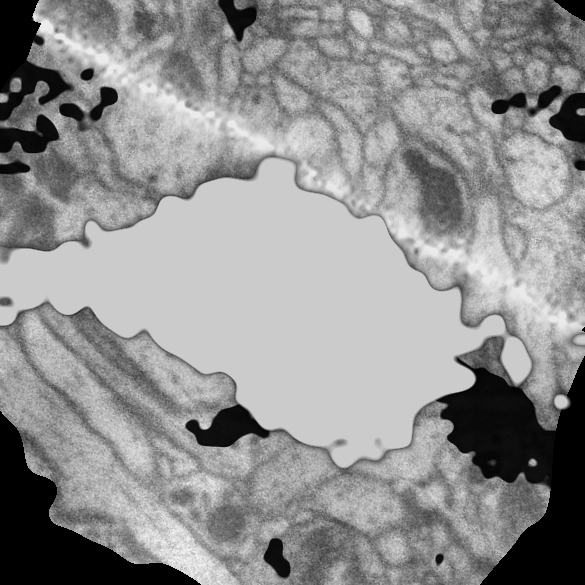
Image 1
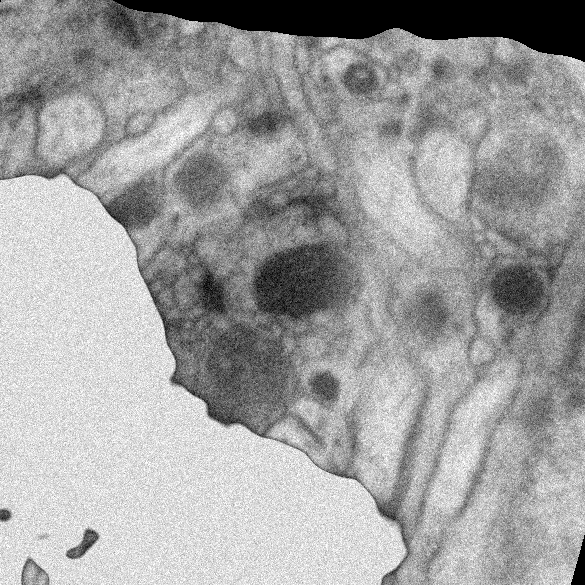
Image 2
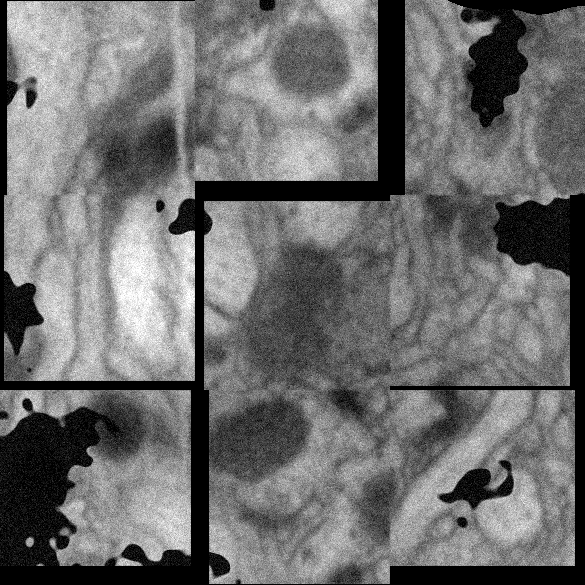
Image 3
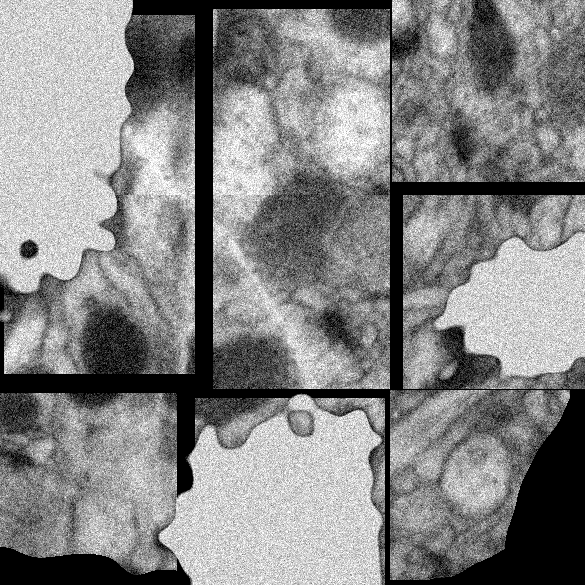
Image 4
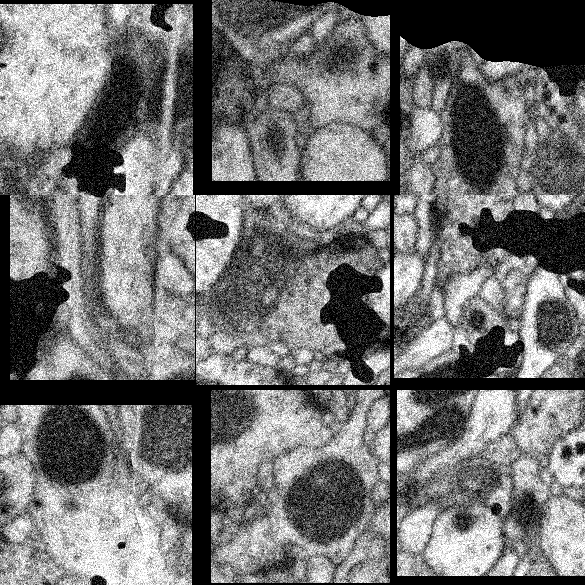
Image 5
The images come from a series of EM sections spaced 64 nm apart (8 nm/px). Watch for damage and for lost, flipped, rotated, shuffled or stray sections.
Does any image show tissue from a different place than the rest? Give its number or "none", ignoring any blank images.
none

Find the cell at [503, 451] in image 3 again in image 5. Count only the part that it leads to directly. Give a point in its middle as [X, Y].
[416, 531]

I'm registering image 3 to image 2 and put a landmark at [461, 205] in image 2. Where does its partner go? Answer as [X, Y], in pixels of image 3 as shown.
[117, 541]

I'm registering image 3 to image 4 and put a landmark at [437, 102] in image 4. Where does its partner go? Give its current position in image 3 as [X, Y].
[439, 175]

